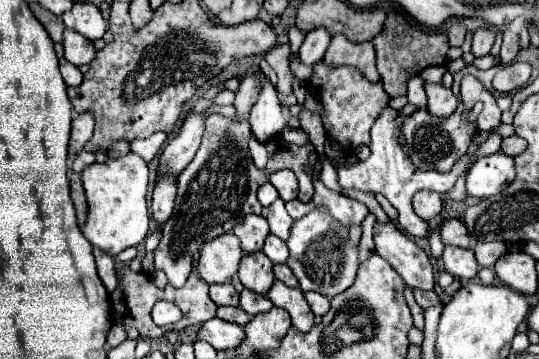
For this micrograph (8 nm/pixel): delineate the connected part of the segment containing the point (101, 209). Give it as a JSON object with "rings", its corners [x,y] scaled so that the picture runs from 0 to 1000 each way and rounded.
{"rings":[[[239,423],[221,440],[199,440],[199,451],[173,451],[150,479],[154,524],[161,535],[165,596],[154,635],[154,657],[191,702],[217,713],[239,685],[254,685],[269,669],[276,646],[276,596],[273,596],[273,451]]]}

